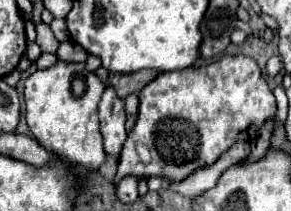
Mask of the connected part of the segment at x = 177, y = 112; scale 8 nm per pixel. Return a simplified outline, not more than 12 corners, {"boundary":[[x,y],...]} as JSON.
{"boundary":[[245,55],[139,93],[123,175],[183,181],[275,117]]}

